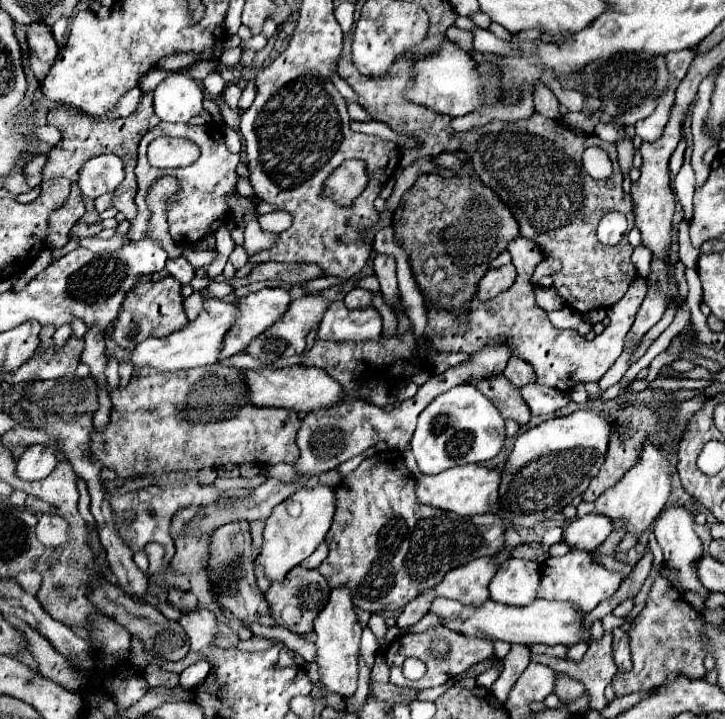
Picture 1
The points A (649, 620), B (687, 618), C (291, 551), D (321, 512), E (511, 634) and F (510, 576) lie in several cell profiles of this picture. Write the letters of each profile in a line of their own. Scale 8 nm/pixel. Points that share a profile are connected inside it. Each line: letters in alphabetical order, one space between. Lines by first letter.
A B
C D
E
F

